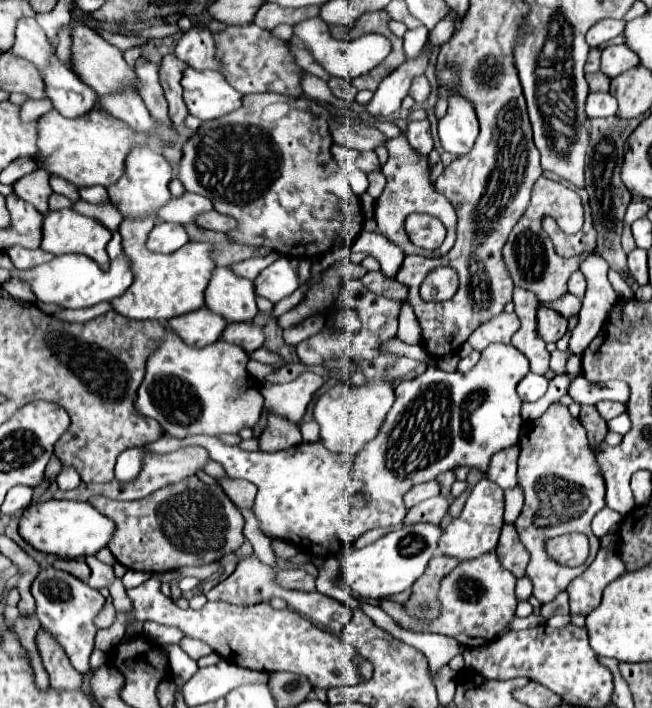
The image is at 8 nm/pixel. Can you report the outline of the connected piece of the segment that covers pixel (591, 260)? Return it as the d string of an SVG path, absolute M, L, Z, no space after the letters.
M589 255L581 263L581 273L587 279L587 293L583 299L583 307L579 311L579 323L573 329L569 349L575 355L581 355L587 345L597 337L603 323L607 321L611 309L617 305L617 293L607 281L609 265L603 257Z

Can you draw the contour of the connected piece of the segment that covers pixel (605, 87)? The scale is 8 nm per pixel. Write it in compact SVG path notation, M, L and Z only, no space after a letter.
M601 71L587 75L587 83L589 83L589 91L609 91L609 77L605 77Z

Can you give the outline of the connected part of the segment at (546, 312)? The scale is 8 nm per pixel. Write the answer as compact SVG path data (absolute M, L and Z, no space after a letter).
M541 307L537 311L537 333L541 333L545 343L557 343L567 331L567 319L557 311Z

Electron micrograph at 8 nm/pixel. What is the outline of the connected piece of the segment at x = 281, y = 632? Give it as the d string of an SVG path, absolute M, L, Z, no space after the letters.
M149 579L135 589L127 589L131 599L131 611L117 611L115 623L109 629L127 629L133 621L155 621L179 627L185 637L199 639L213 647L217 655L235 665L249 667L253 671L291 671L303 675L313 687L331 689L337 685L355 685L371 677L373 667L357 651L341 641L337 635L315 627L311 621L291 609L271 609L269 603L253 607L233 607L221 601L207 601L201 609L179 609L159 589L157 579Z

